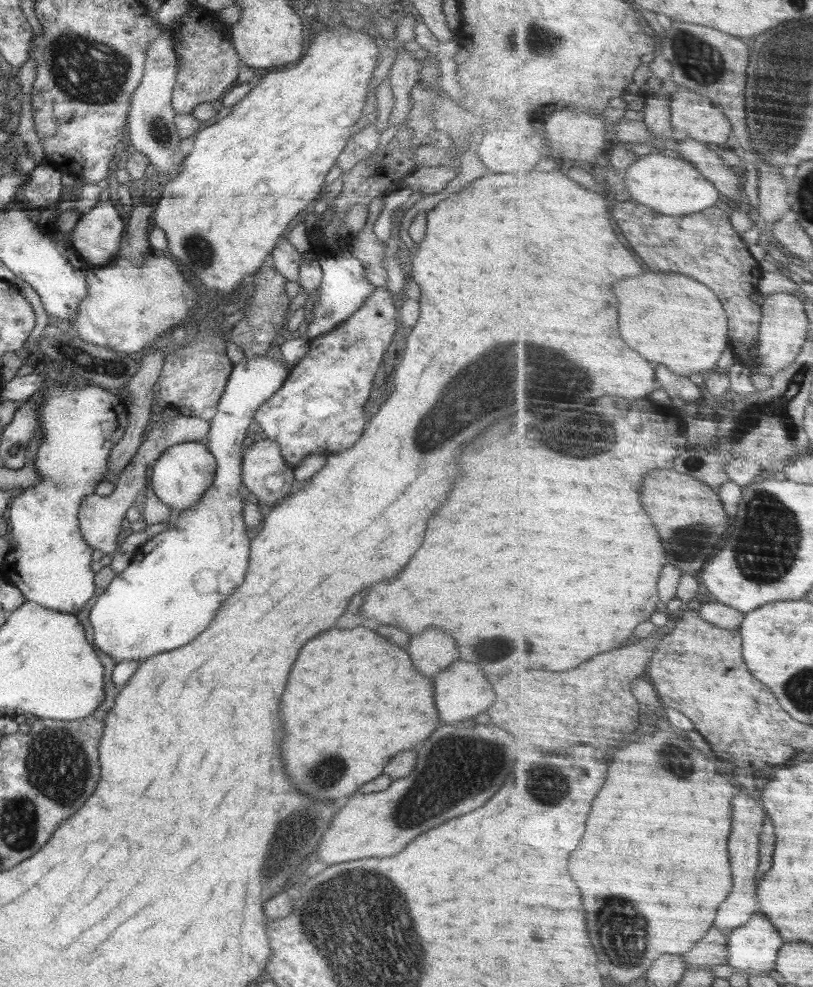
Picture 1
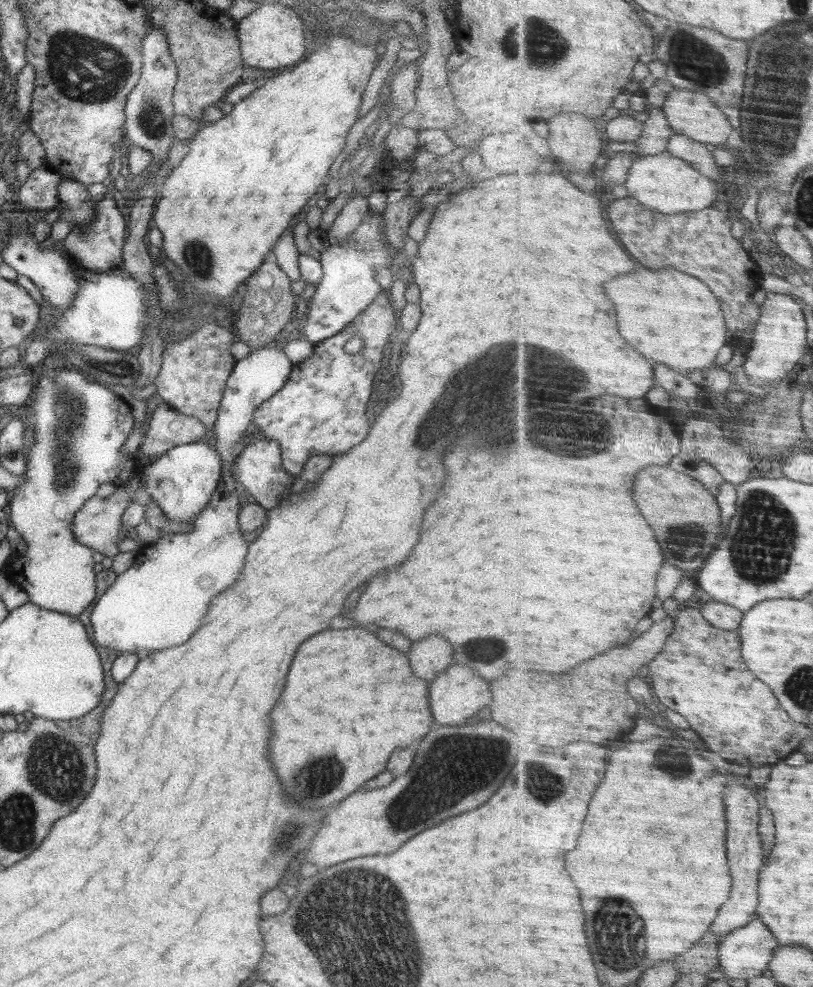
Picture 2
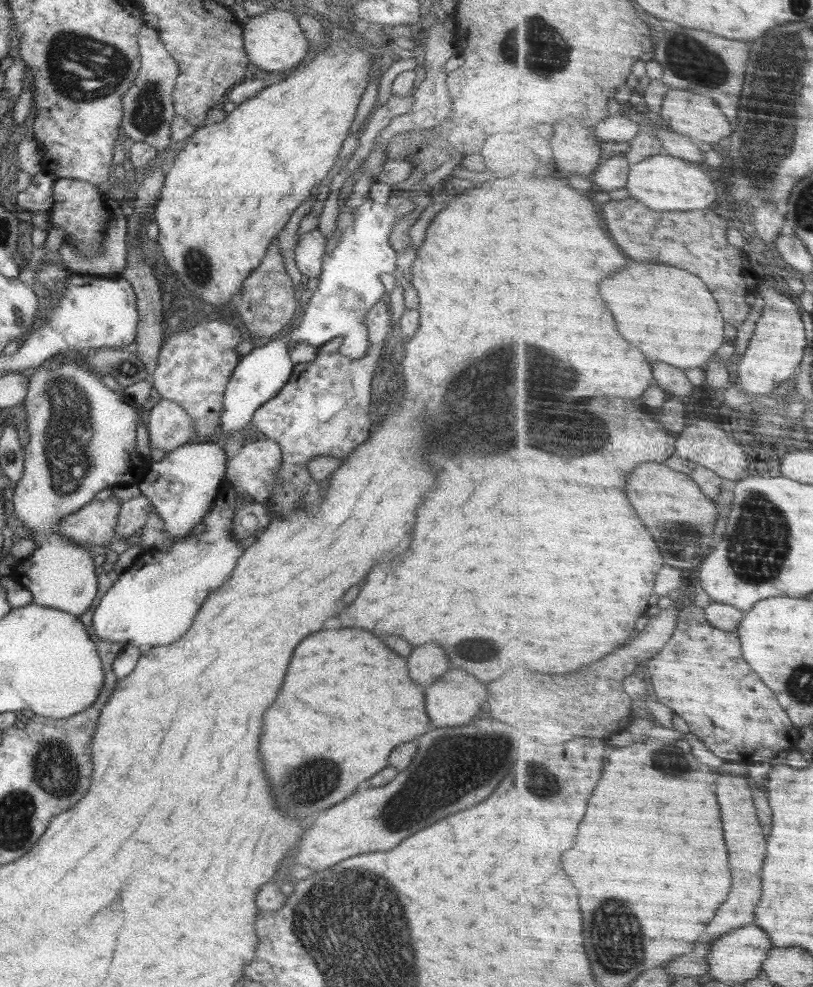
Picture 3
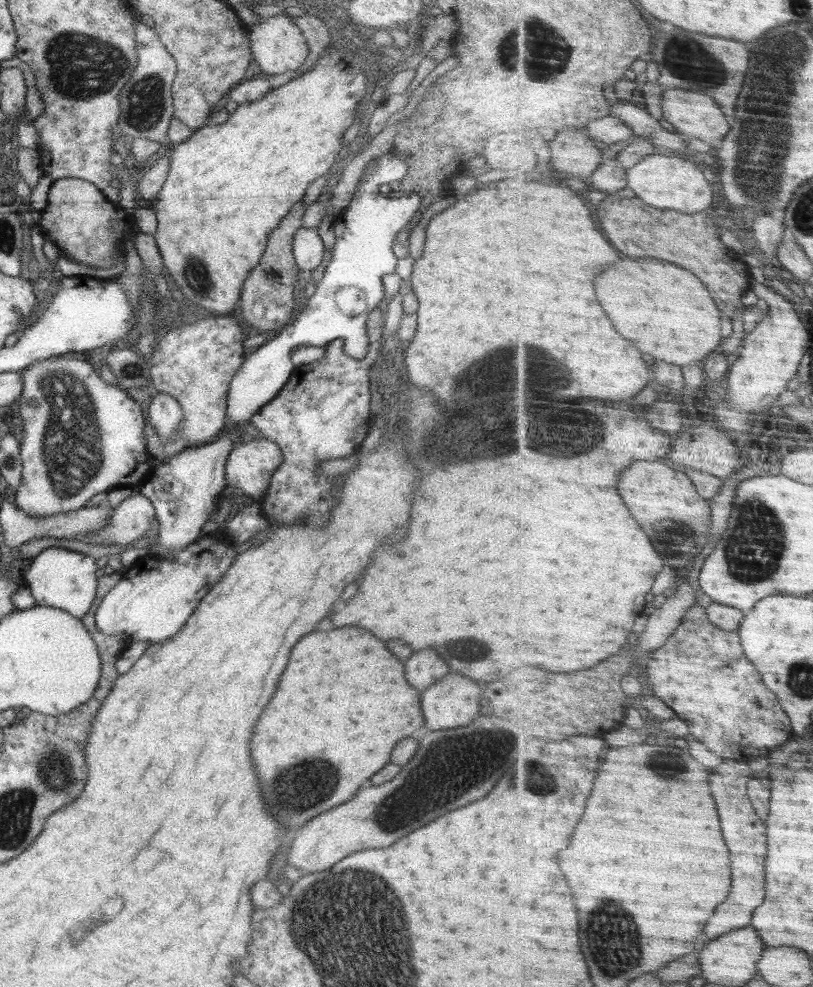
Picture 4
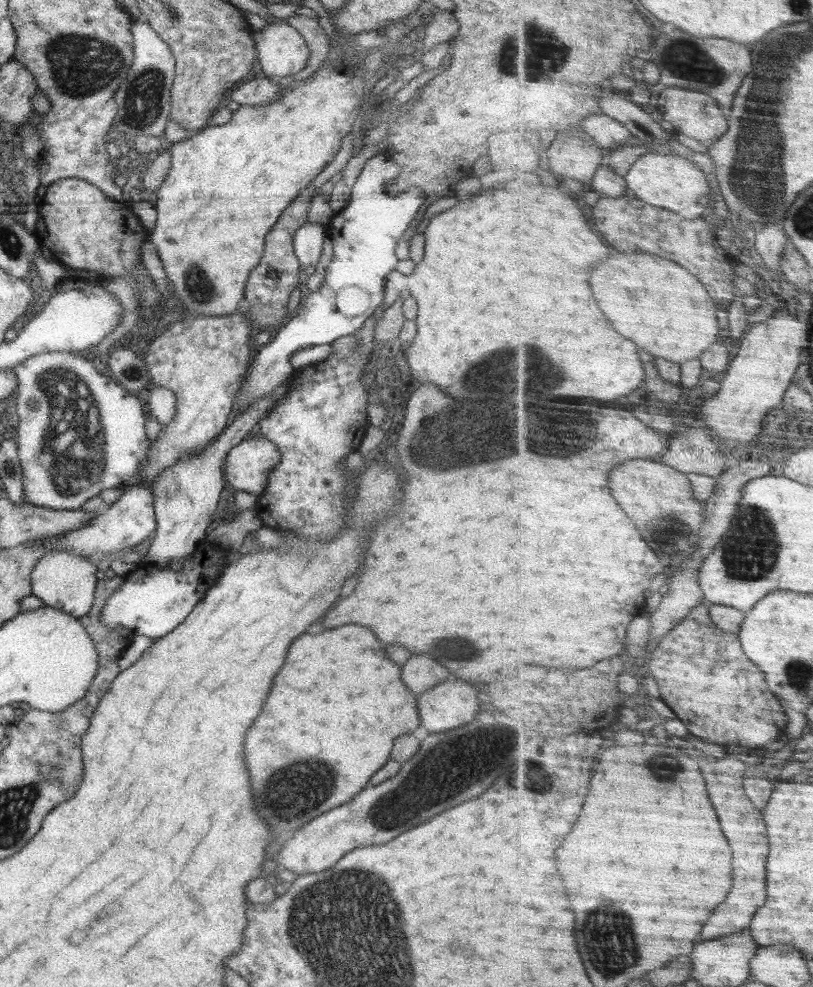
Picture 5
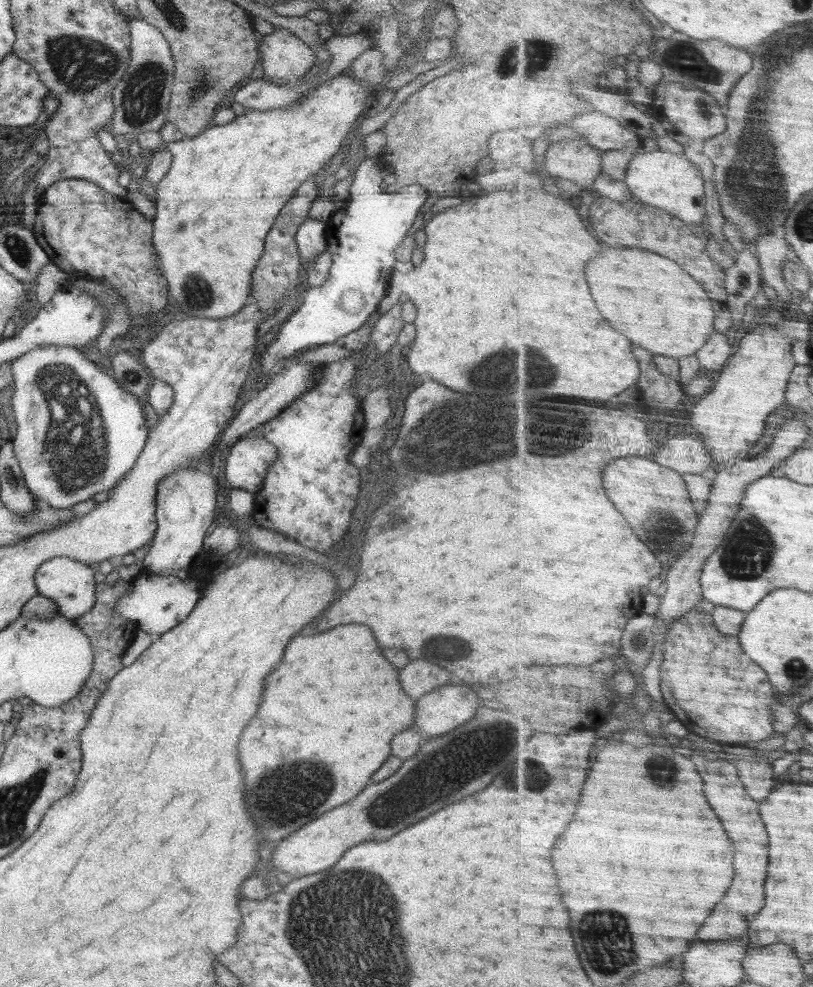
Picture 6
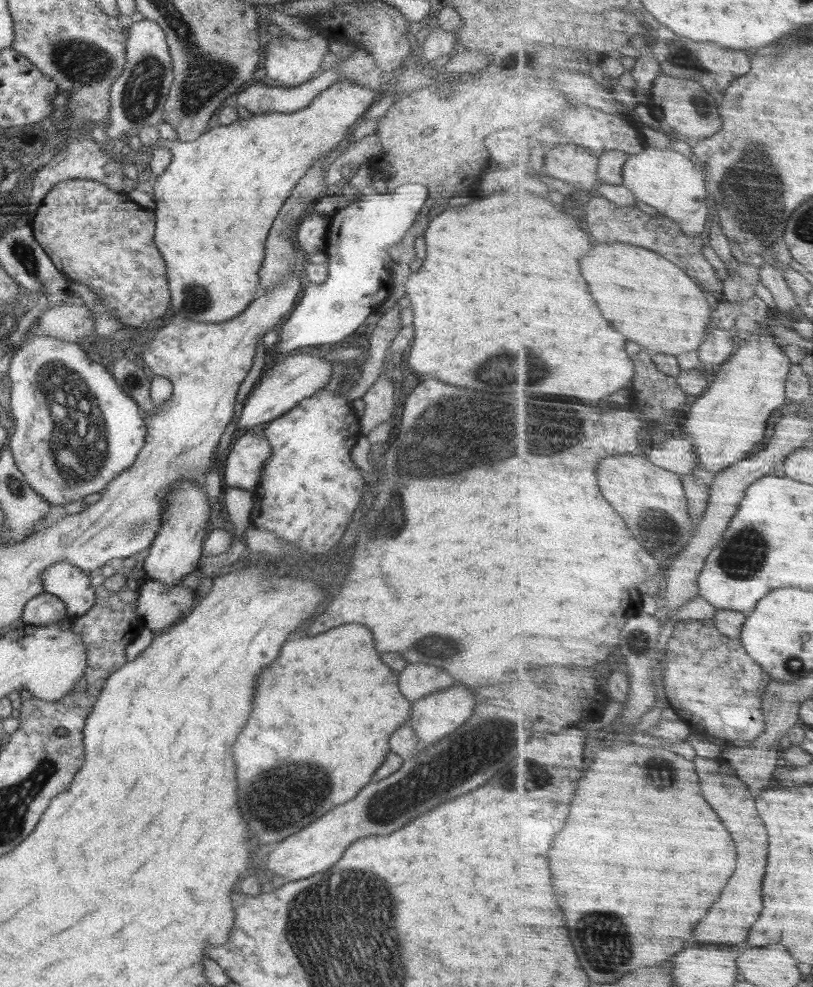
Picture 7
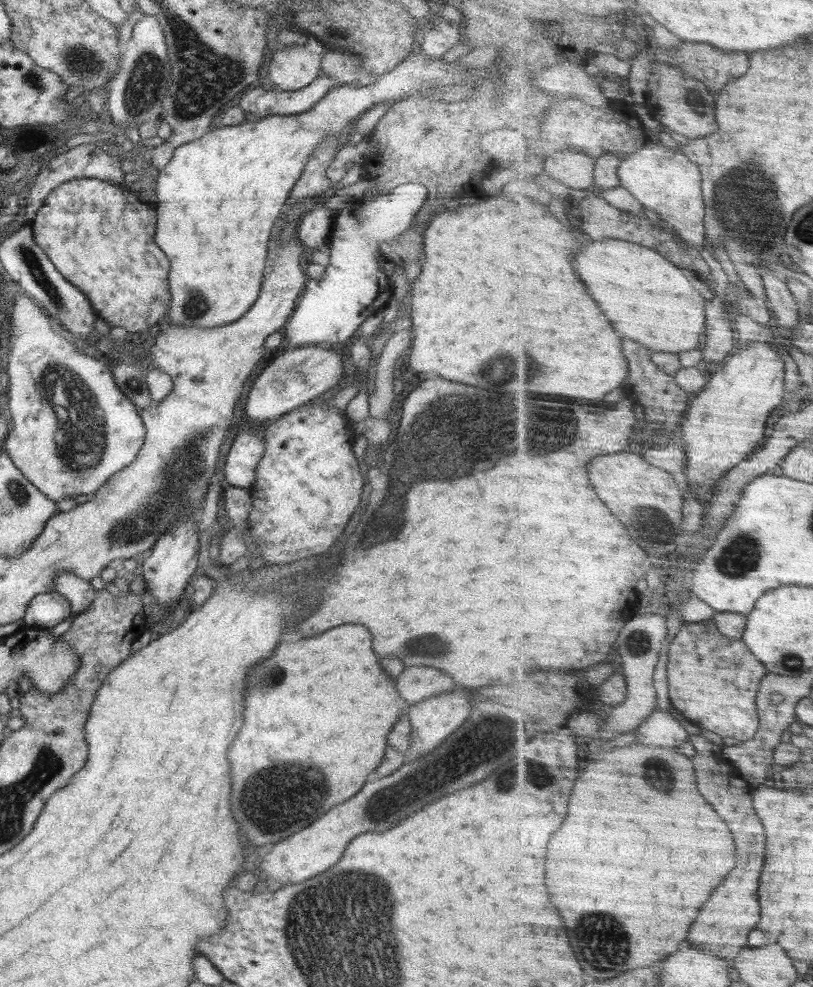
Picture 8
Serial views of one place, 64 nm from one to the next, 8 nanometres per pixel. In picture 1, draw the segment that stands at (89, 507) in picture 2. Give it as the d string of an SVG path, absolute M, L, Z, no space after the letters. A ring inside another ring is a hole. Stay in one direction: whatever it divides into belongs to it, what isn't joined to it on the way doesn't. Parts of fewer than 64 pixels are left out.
M161 413L159 421L149 430L148 438L139 446L137 454L119 472L115 480L114 492L110 496L100 496L95 492L82 499L77 514L80 532L90 548L100 549L104 555L114 555L118 550L118 534L122 530L122 521L128 508L135 504L136 496L142 492L149 482L150 469L169 446L185 442L199 443L209 431L209 422L201 418L189 417L179 413L179 416L165 416Z

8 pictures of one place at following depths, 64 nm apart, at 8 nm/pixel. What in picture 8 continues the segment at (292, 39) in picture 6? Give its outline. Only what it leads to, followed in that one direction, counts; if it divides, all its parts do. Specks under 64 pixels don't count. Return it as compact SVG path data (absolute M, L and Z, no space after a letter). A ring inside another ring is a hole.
M308 36L303 45L274 49L267 80L283 91L300 90L320 77L322 57L328 50L323 42L312 36Z

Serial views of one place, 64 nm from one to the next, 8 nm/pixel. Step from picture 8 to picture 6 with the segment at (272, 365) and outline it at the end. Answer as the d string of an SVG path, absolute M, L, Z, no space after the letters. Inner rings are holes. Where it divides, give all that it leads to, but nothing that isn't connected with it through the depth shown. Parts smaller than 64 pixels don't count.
M295 358L291 360L292 363L289 366L283 366L283 369L267 382L266 387L259 391L257 397L250 402L240 404L228 426L221 432L220 440L216 442L216 446L210 450L209 456L201 464L196 464L196 467L189 469L180 469L165 476L162 482L158 483L155 508L157 529L152 538L152 546L144 556L142 563L144 569L163 577L176 575L180 569L190 569L197 556L204 554L206 532L214 522L218 494L217 480L210 475L210 468L206 466L206 462L214 455L217 448L226 450L242 439L246 432L274 418L315 385L319 366L322 363L302 362Z

